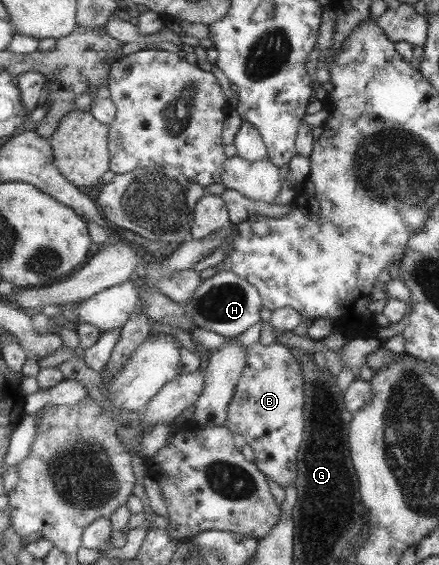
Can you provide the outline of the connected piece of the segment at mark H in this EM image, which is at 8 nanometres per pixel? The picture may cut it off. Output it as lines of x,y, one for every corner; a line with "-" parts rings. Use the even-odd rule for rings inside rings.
226,270
205,280
185,303
185,315
192,323
206,331
212,331
223,337
233,338
244,334
250,326
262,321
263,298
260,291
238,274

